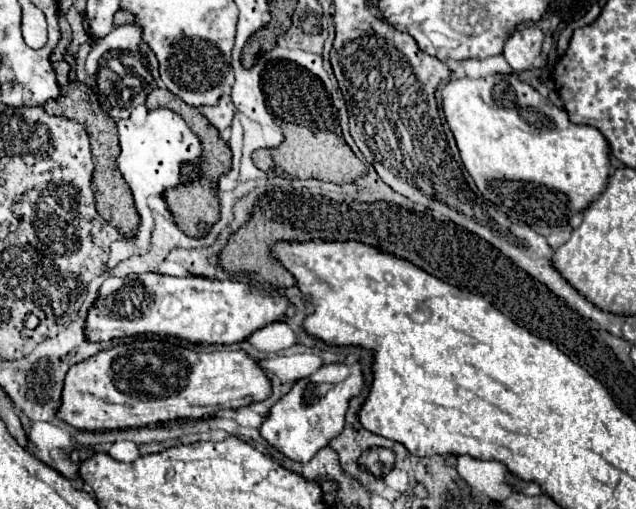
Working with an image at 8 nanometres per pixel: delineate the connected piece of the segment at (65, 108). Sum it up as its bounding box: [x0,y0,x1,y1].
[44,81,140,235]

